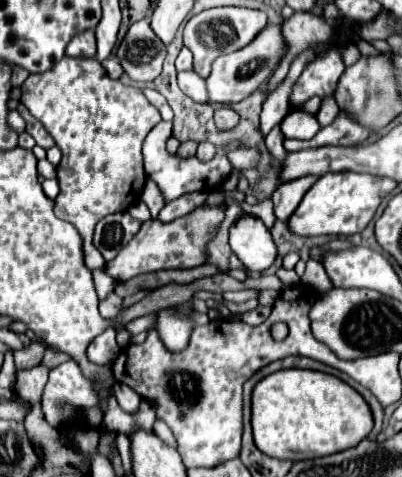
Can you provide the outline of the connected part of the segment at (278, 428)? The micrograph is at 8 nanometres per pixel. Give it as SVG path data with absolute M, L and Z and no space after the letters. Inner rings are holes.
M280 370L252 392L252 428L260 452L280 460L310 460L356 446L374 428L368 402L346 382L316 370Z

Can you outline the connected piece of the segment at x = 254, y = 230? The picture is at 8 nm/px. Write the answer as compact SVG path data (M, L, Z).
M240 214L230 228L230 246L240 262L254 272L266 270L276 258L276 246L264 222L252 214Z

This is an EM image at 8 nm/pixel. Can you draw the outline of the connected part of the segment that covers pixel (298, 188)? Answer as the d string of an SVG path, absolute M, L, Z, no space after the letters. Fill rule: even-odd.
M302 176L298 180L292 180L292 182L284 182L280 184L274 194L272 194L272 200L274 200L274 212L276 212L276 218L278 220L288 220L292 216L292 212L296 210L296 206L300 204L302 196L306 194L306 190L318 180L318 176Z

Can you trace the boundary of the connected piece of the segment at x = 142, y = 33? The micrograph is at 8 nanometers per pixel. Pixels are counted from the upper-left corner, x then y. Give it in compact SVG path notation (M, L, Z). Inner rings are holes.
M142 18L130 26L116 56L134 82L152 82L162 72L166 46L150 30L150 20Z

